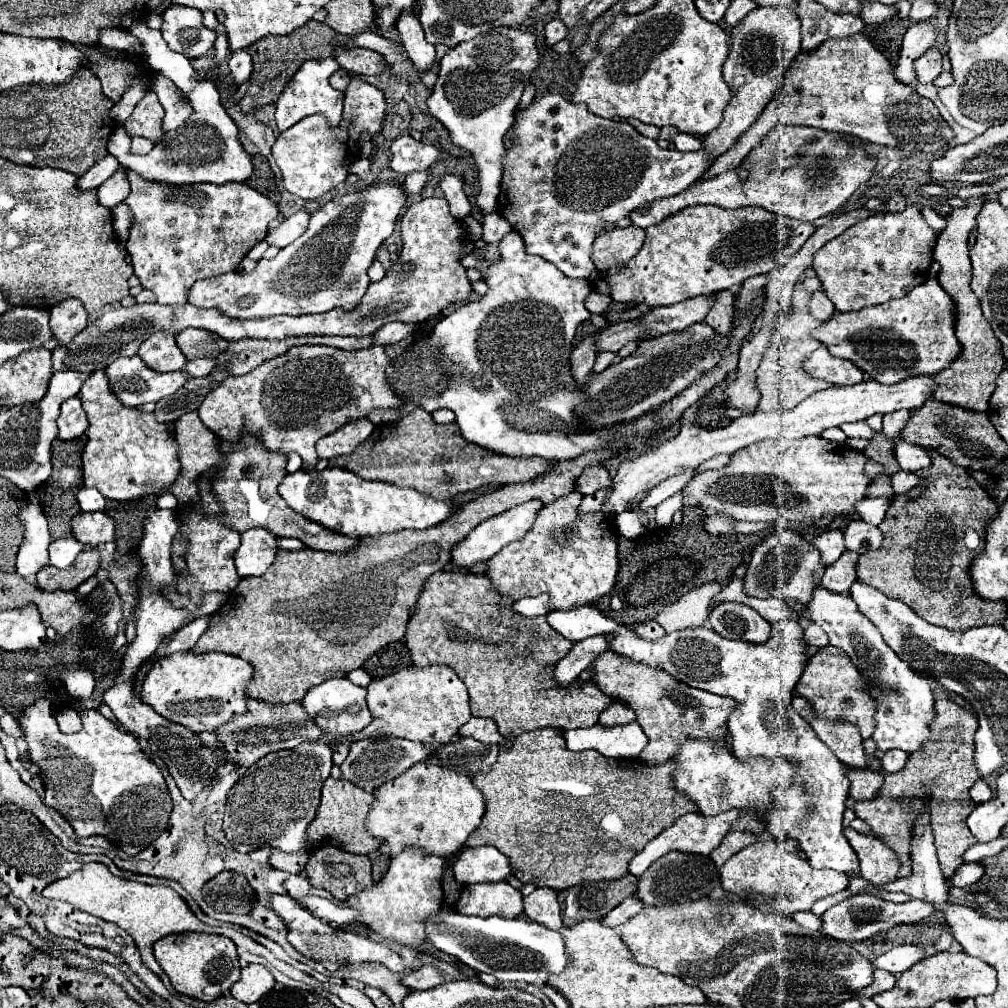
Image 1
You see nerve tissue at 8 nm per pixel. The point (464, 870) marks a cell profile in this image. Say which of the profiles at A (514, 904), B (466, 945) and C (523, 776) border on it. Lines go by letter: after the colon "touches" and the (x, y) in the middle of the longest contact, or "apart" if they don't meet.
A: touches (484, 881)
B: apart
C: touches (498, 851)

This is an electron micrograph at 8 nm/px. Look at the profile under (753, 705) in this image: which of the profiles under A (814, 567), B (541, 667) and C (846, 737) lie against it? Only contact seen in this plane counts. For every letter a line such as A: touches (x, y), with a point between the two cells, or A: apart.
A: touches (747, 592)
B: touches (557, 631)
C: touches (827, 746)

